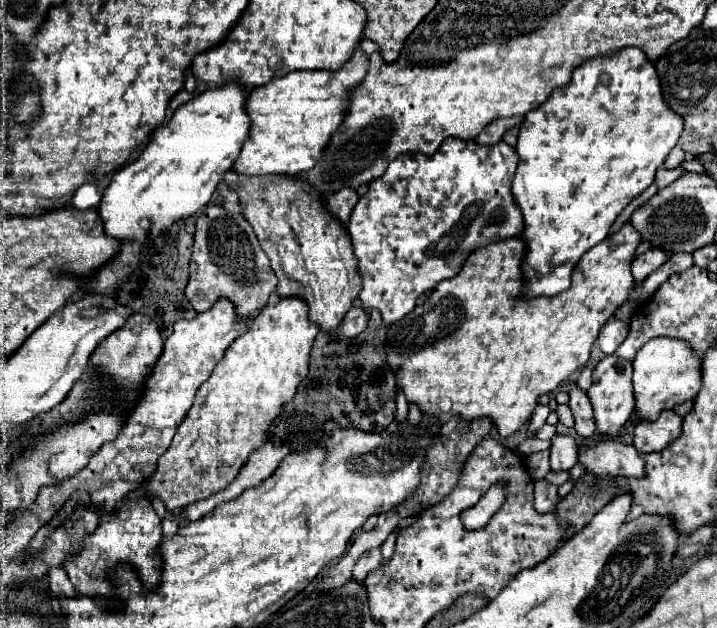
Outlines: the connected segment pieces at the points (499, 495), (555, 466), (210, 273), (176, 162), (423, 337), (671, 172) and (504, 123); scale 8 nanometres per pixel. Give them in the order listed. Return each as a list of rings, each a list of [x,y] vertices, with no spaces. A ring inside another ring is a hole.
[[[494,485],[472,509],[468,509],[468,511],[462,513],[464,527],[468,527],[468,529],[480,529],[480,527],[484,527],[490,521],[490,517],[504,503],[504,495],[506,495],[504,487],[502,485]]]
[[[556,433],[552,437],[552,447],[550,447],[550,469],[560,471],[560,469],[572,469],[578,461],[578,445],[570,435],[560,435]]]
[[[208,205],[196,221],[194,249],[192,249],[192,259],[190,259],[190,281],[186,285],[186,299],[190,301],[190,305],[200,313],[200,311],[208,311],[220,297],[228,297],[236,305],[238,317],[248,319],[254,313],[258,315],[258,311],[266,307],[270,295],[276,291],[276,283],[278,279],[270,267],[266,253],[260,249],[260,243],[250,223],[238,213],[230,213],[218,205]]]
[[[244,85],[208,89],[200,97],[178,107],[172,119],[152,133],[152,139],[140,157],[114,173],[98,205],[98,213],[104,219],[104,231],[114,239],[120,239],[122,249],[106,269],[100,269],[96,277],[84,285],[84,291],[112,297],[118,285],[130,275],[132,267],[142,259],[140,251],[134,251],[132,247],[134,241],[138,241],[140,247],[146,245],[148,237],[158,237],[174,221],[194,215],[210,201],[216,185],[222,183],[224,171],[232,169],[238,159],[240,149],[248,139],[248,129],[252,129],[252,121],[248,121],[248,111],[244,109],[248,93],[250,91],[244,89]],[[144,221],[152,221],[152,227],[144,229]]]
[[[626,221],[616,233],[606,237],[604,243],[584,253],[572,271],[572,285],[568,291],[556,297],[530,299],[524,297],[522,261],[526,245],[522,237],[496,241],[472,251],[456,277],[442,281],[422,305],[414,307],[412,313],[390,325],[386,357],[396,369],[396,387],[404,389],[410,403],[420,405],[422,411],[438,417],[442,423],[446,423],[452,415],[460,415],[464,421],[492,417],[502,437],[514,433],[530,419],[542,393],[554,391],[578,369],[586,367],[600,327],[612,319],[616,309],[634,289],[630,263],[640,243],[640,233],[636,233],[636,227]],[[444,401],[448,403],[446,407],[442,407]]]
[[[660,167],[658,169],[658,173],[656,173],[656,179],[654,179],[654,183],[656,183],[656,187],[668,187],[674,179],[678,179],[680,175],[682,175],[684,171],[682,171],[682,167],[676,167],[676,169],[664,169],[664,167]]]
[[[508,117],[508,119],[494,121],[492,125],[488,125],[488,129],[484,129],[484,133],[480,133],[480,137],[476,137],[476,141],[478,143],[484,143],[484,145],[496,143],[496,141],[502,139],[502,135],[506,133],[506,129],[518,127],[522,121],[524,121],[524,117]]]

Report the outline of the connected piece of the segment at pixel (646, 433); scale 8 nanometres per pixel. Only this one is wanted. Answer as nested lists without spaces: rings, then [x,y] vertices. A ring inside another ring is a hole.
[[[664,411],[656,421],[638,421],[634,427],[634,447],[640,453],[662,451],[680,435],[682,417],[674,411]]]

